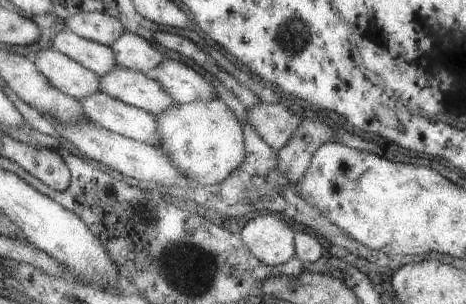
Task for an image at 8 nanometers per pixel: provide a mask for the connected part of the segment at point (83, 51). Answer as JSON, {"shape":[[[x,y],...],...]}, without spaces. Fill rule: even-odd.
{"shape":[[[69,29],[57,31],[52,38],[52,47],[72,57],[87,69],[95,71],[101,77],[107,73],[113,73],[120,65],[112,46],[91,41]]]}

